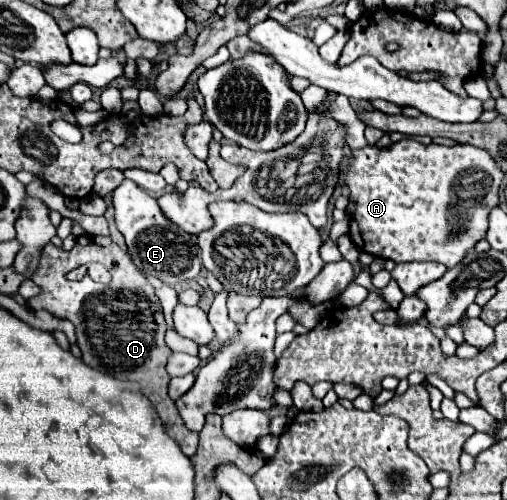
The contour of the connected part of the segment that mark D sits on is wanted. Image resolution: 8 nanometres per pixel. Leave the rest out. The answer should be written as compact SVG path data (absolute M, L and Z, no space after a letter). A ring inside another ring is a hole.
M79 236L77 238L77 244L71 252L63 252L61 248L55 248L53 244L45 246L43 248L43 274L37 274L37 276L31 276L31 280L41 286L41 292L33 298L27 300L29 308L33 310L47 310L51 312L53 316L57 318L65 318L69 322L73 322L75 326L75 334L77 334L77 346L81 348L83 352L83 362L99 372L105 372L117 380L129 380L129 382L139 382L141 384L141 390L143 394L151 400L151 404L155 406L157 414L161 416L163 424L165 424L165 430L169 432L169 436L181 446L181 450L187 454L187 456L193 456L197 452L197 444L199 444L199 434L197 432L191 432L185 428L179 412L177 412L177 406L173 410L173 400L169 398L167 394L167 384L169 384L169 374L165 370L165 364L167 364L167 358L171 356L171 350L169 346L165 344L165 320L163 320L163 310L161 310L161 304L159 304L159 298L155 296L155 290L153 286L147 282L147 278L133 266L131 258L127 256L127 252L123 252L111 238L103 238L103 236ZM87 262L101 262L103 266L107 266L107 270L111 272L113 280L111 284L107 286L107 290L97 290L93 292L91 286L89 290L81 288L81 282L69 282L65 278L65 274L81 264L87 264Z

